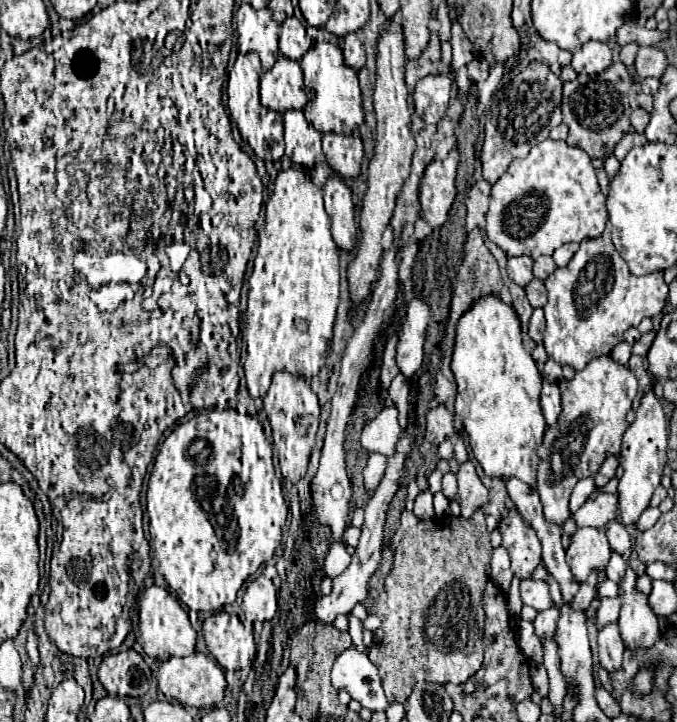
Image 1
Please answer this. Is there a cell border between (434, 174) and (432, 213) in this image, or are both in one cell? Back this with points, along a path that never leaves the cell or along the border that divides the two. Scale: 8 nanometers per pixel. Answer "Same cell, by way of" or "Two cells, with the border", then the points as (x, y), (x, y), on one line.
Same cell, by way of (434, 211)

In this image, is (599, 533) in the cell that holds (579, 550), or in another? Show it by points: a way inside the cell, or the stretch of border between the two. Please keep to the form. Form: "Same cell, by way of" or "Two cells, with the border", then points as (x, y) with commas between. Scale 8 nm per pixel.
Same cell, by way of (586, 538)

